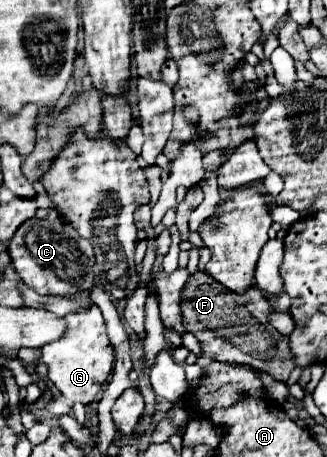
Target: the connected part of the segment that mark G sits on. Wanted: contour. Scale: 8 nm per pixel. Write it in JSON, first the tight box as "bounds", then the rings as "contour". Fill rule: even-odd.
{"bounds":[24,305,114,405],"contour":[[[96,305],[80,307],[76,313],[66,315],[64,321],[68,323],[64,335],[52,343],[46,343],[44,347],[38,347],[40,359],[36,363],[26,363],[24,369],[34,381],[38,381],[36,365],[44,363],[48,367],[48,379],[60,389],[60,393],[66,399],[88,405],[96,399],[98,391],[102,389],[102,385],[106,383],[114,367],[114,351],[106,337],[106,325],[104,325],[102,313]]]}

